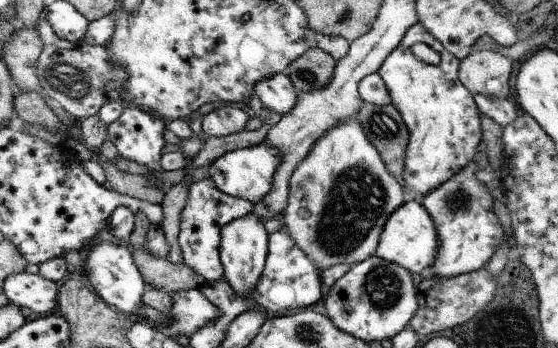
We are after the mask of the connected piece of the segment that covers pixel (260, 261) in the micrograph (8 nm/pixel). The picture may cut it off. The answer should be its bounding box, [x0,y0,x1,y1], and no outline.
[220,212,269,296]

